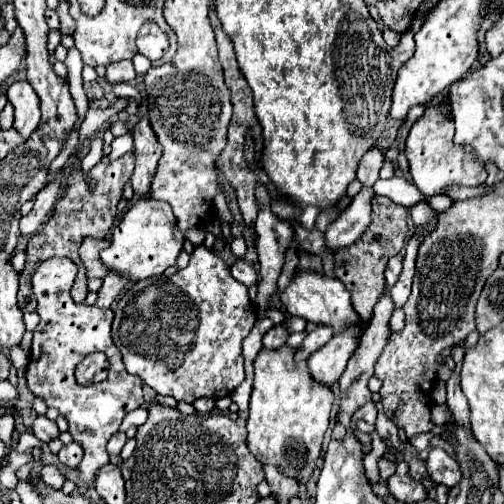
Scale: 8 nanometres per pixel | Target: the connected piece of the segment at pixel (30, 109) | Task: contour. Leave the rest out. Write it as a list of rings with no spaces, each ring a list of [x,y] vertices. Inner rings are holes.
[[[16,81],[8,89],[8,101],[14,105],[14,129],[28,139],[40,123],[40,99],[28,81]]]

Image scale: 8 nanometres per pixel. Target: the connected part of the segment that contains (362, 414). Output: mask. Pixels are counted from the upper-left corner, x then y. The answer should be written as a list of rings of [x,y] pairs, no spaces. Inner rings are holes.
[[[370,401],[368,405],[360,407],[360,409],[354,413],[354,421],[358,421],[358,419],[362,419],[362,421],[374,425],[374,423],[376,423],[376,405]]]

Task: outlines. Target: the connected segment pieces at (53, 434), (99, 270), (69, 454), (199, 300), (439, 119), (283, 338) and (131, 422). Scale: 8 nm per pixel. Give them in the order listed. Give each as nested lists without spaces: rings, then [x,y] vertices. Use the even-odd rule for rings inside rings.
[[[36,417],[34,423],[32,423],[32,433],[44,443],[48,443],[48,441],[52,441],[60,435],[57,424],[50,421],[48,417]]]
[[[86,237],[82,247],[80,247],[80,259],[86,265],[88,277],[98,277],[104,279],[108,275],[108,267],[104,267],[104,263],[100,263],[100,251],[108,247],[108,241],[104,239],[94,239],[94,237]]]
[[[70,443],[70,445],[64,445],[58,453],[58,459],[68,465],[68,467],[76,467],[82,459],[82,447],[78,443]]]
[[[200,245],[190,255],[188,267],[176,271],[172,277],[162,275],[160,279],[144,279],[144,283],[128,285],[114,309],[112,339],[122,353],[128,373],[138,375],[158,395],[194,403],[200,397],[226,397],[244,381],[242,341],[254,323],[256,309],[248,297],[248,287],[230,275],[228,265],[216,253]]]
[[[446,105],[426,107],[424,115],[410,127],[406,139],[406,159],[414,185],[428,197],[440,195],[452,185],[484,185],[486,181],[484,165],[476,159],[476,155],[472,155],[472,147],[456,147],[450,107]]]
[[[284,323],[274,325],[274,327],[264,335],[264,347],[268,347],[268,349],[278,349],[278,347],[282,347],[282,345],[288,341],[288,337],[290,337],[290,331],[288,331],[288,327],[286,327]]]
[[[138,408],[127,414],[123,419],[120,430],[126,432],[130,427],[138,427],[146,422],[148,418],[148,411],[146,409]]]

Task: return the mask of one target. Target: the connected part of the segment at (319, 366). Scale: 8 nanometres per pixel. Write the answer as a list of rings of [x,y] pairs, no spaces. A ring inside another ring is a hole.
[[[344,331],[344,335],[332,337],[322,349],[318,349],[308,357],[312,377],[326,385],[338,381],[346,369],[348,359],[354,355],[356,347],[358,347],[356,335],[348,335],[348,331]]]

